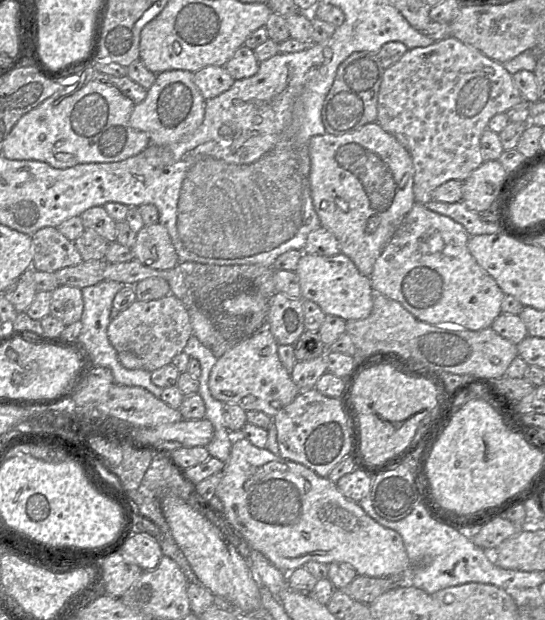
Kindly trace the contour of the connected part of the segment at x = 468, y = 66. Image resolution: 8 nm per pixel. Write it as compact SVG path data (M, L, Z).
M452 36L427 47L409 49L398 62L385 69L378 95L377 123L394 136L412 158L416 203L430 202L432 192L450 180L464 182L484 162L480 139L488 122L524 100L512 77L501 63Z

